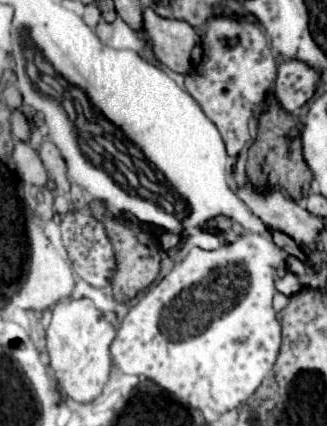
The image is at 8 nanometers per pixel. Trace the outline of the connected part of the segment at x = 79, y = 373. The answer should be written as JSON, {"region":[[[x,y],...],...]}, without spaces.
{"region":[[[89,298],[61,300],[53,306],[53,318],[47,328],[47,356],[55,380],[65,396],[75,402],[93,402],[109,380],[111,356],[109,344],[113,342],[115,326],[93,306]]]}

